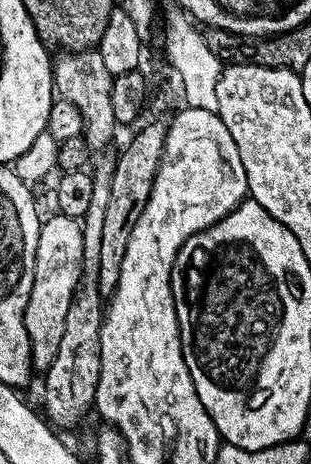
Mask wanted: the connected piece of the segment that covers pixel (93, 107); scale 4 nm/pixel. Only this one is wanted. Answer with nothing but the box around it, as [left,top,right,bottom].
[53,50,116,150]

